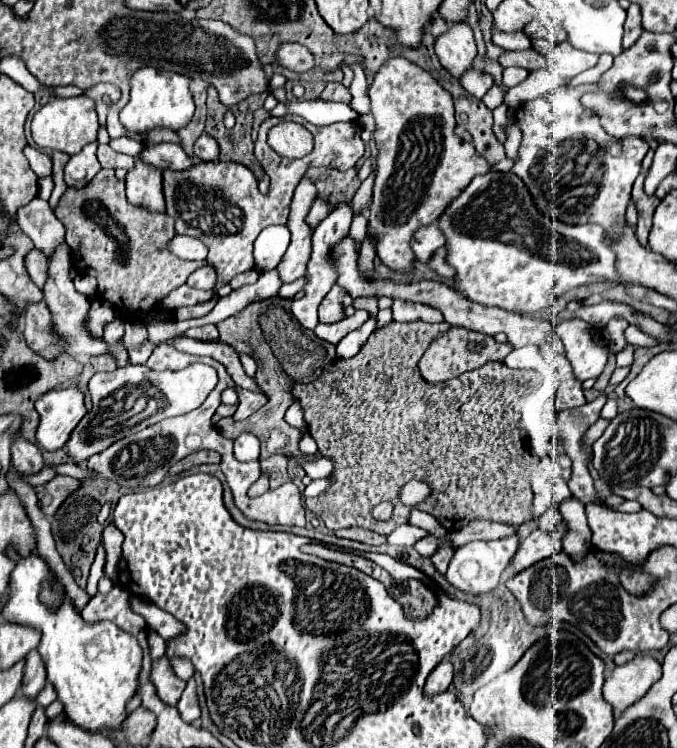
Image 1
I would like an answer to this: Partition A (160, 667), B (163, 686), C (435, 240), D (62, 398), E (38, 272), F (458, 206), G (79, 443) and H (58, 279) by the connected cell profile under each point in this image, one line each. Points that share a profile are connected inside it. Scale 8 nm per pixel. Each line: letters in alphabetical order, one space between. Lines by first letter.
A B
C
D
E
F
G
H

